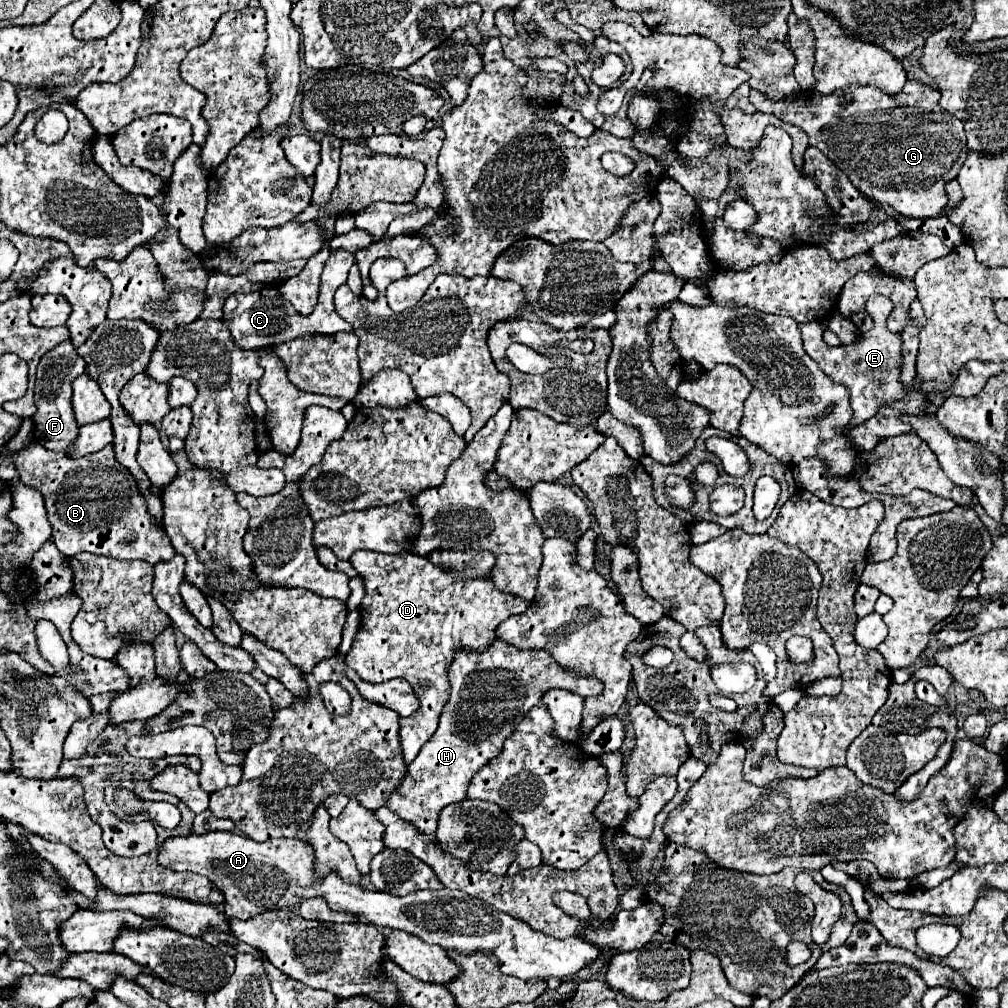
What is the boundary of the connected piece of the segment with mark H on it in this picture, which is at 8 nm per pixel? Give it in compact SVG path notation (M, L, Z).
M499 639L483 651L457 649L449 667L449 683L451 691L439 715L437 731L407 767L401 785L385 801L393 813L413 823L429 839L435 839L441 809L467 797L473 775L501 753L505 739L547 689L567 689L581 697L601 693L597 679L561 669L547 651L521 651Z

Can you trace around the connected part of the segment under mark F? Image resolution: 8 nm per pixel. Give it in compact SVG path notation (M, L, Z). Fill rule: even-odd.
M67 339L65 343L59 343L53 347L53 351L45 353L37 367L37 379L35 379L35 405L37 413L33 415L33 437L39 441L45 449L51 451L63 451L69 453L73 439L77 437L79 425L75 421L73 409L71 409L71 383L75 377L85 373L85 361L77 355L75 347Z

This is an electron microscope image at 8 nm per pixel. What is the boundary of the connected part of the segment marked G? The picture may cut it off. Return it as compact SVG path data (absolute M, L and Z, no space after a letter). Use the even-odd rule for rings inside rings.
M907 81L903 91L899 91L897 95L885 95L875 87L843 87L833 91L831 95L819 97L815 91L807 89L779 101L771 101L755 89L751 89L749 93L749 101L757 111L771 113L781 121L803 129L809 137L809 145L817 147L835 167L839 167L863 195L867 195L871 201L895 209L895 213L903 217L915 219L939 215L939 211L947 203L945 183L957 177L961 163L967 159L967 139L963 123L947 111L941 111L939 97L941 95L937 89L919 81Z

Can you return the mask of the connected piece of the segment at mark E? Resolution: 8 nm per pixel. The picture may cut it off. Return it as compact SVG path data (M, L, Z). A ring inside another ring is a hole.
M809 321L809 323L799 323L799 331L801 331L801 339L803 339L803 347L805 353L821 367L821 371L833 379L833 383L841 383L849 389L851 393L851 409L853 409L853 419L849 421L849 425L845 427L845 435L849 435L847 431L851 431L853 427L865 423L867 419L871 419L873 415L877 415L879 407L897 399L907 397L909 393L921 393L921 381L915 377L909 385L901 383L901 367L903 367L903 339L901 333L893 333L887 329L887 321L875 321L873 327L865 333L861 333L853 343L849 345L839 345L839 347L829 347L823 343L821 339L821 327L817 321Z

